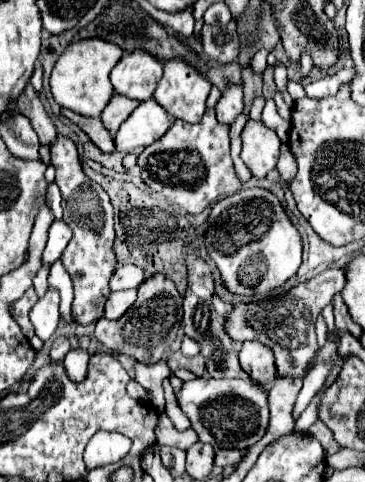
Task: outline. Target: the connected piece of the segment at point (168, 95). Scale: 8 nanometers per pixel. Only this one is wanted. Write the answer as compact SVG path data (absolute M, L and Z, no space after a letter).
M183 60L163 64L163 78L155 90L155 100L171 118L197 122L203 118L211 82Z

